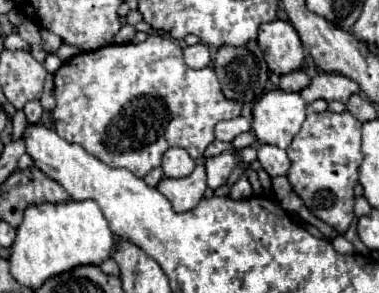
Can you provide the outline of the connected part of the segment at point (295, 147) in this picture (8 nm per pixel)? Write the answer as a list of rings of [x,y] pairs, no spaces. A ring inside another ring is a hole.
[[[307,110],[307,118],[287,148],[291,168],[287,172],[287,180],[291,188],[299,194],[305,206],[339,234],[343,234],[353,222],[353,186],[359,178],[359,164],[363,160],[361,154],[361,122],[349,114],[335,112],[313,112]]]

